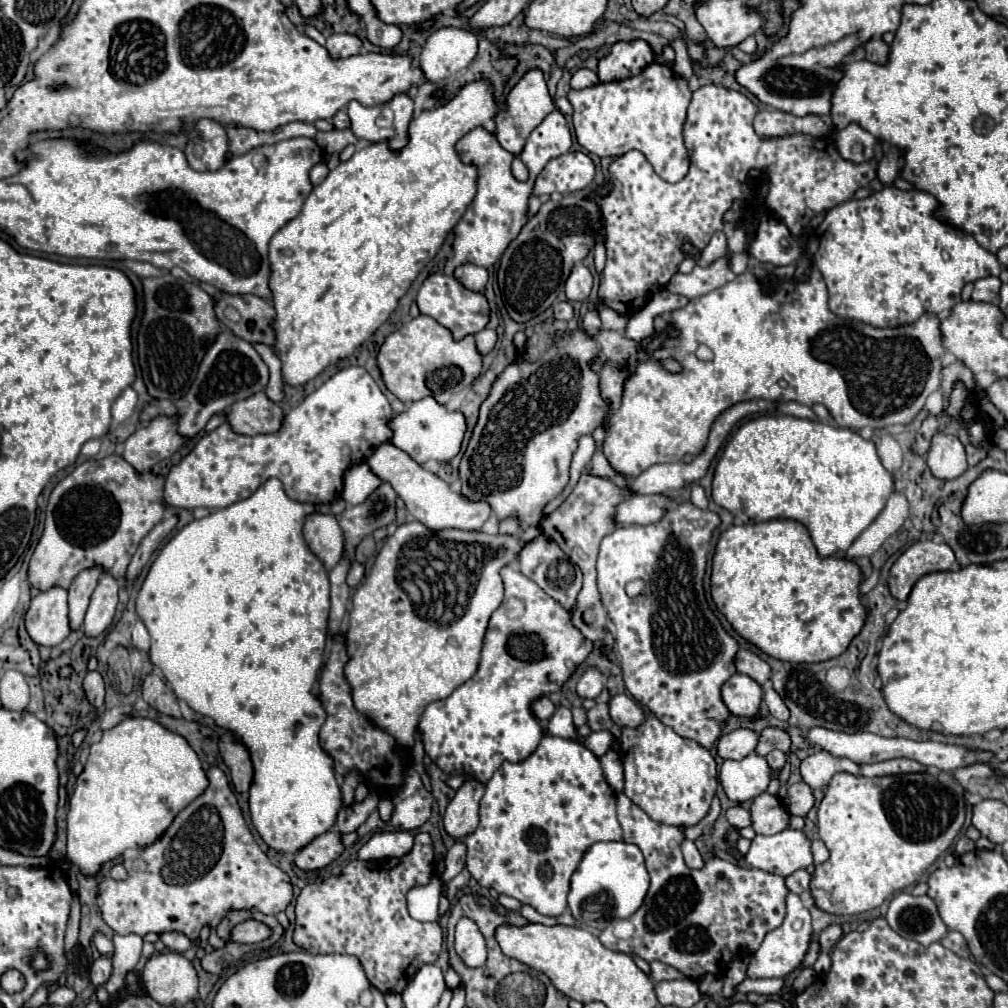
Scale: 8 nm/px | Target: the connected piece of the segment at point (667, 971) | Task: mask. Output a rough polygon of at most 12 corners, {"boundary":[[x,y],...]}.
{"boundary":[[660,961],[650,963],[652,981],[682,979],[684,975]]}

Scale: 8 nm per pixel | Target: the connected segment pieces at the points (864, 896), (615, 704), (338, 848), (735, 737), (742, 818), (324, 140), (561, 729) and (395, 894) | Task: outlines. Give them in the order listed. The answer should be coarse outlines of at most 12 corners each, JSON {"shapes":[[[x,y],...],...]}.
{"shapes":[[[946,771],[836,773],[818,807],[834,915],[914,885],[966,819]],[[628,695],[608,701],[610,717],[620,727],[638,727],[642,707]],[[336,829],[316,837],[294,855],[294,865],[316,871],[344,851]],[[736,729],[718,739],[722,759],[744,759],[758,733]],[[744,807],[726,811],[726,819],[736,829],[752,825]],[[350,129],[318,131],[314,139],[326,153],[358,143]],[[558,705],[546,733],[578,739],[570,709]],[[430,835],[402,859],[356,859],[296,899],[294,943],[354,955],[378,991],[436,963],[440,923],[406,891]]]}

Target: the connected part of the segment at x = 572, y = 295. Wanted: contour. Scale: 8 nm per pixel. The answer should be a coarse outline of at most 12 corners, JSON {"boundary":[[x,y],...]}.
{"boundary":[[574,265],[566,281],[568,301],[586,301],[594,279],[582,265]]}

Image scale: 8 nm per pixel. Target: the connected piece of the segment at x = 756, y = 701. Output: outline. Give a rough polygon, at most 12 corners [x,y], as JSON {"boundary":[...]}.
{"boundary":[[736,673],[722,699],[732,715],[756,717],[764,691]]}

